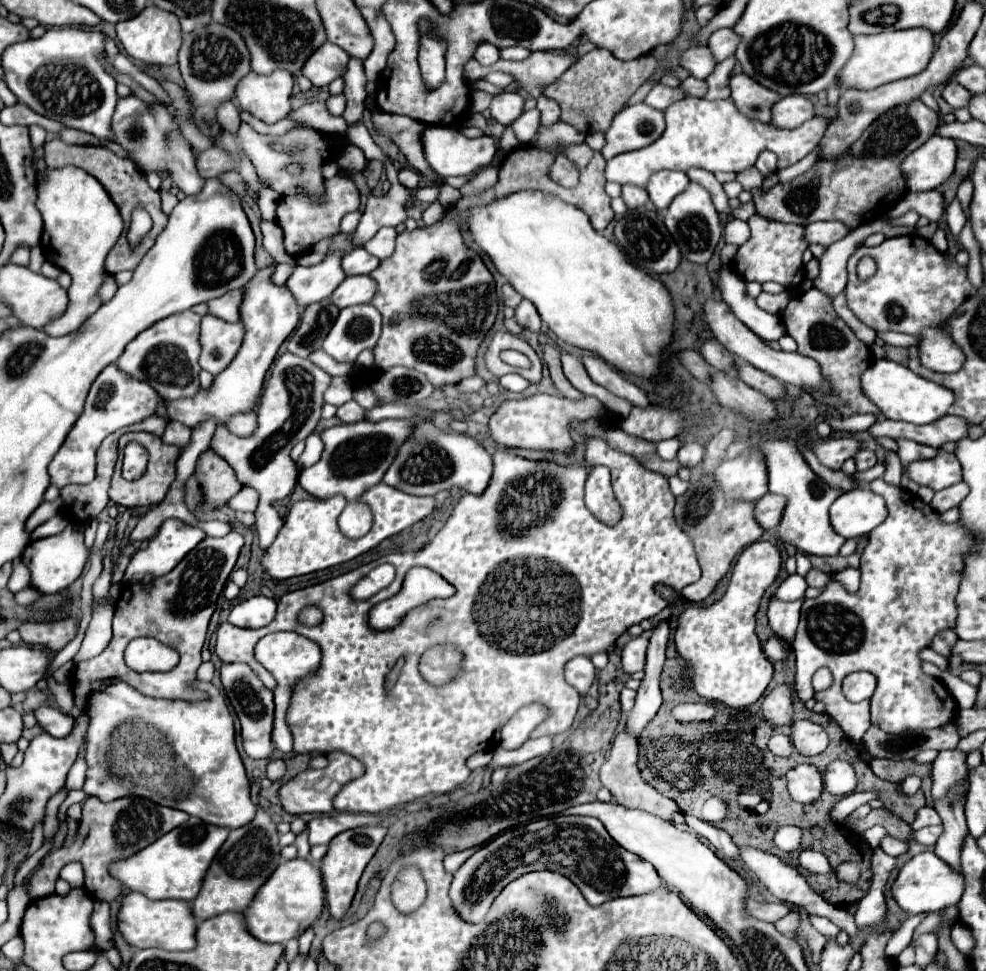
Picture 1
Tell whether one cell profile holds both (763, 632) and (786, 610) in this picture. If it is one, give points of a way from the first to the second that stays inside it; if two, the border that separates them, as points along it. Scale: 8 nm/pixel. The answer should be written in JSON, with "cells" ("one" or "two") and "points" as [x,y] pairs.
{"cells":"two","points":[[769,602],[767,618],[769,619],[769,626],[772,628],[774,635]]}

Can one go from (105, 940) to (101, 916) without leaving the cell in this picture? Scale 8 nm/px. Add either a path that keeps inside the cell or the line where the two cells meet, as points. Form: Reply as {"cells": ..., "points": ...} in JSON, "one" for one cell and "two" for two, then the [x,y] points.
{"cells":"one","points":[[100,928]]}

